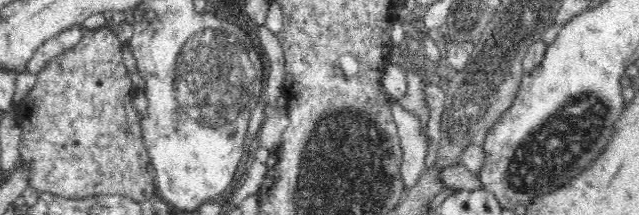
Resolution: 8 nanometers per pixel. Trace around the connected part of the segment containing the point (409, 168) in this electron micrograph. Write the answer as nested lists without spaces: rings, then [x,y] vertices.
[[[383,86],[379,90],[389,102],[390,110],[400,135],[402,158],[400,163],[400,178],[405,191],[417,184],[419,177],[425,171],[425,159],[429,137],[421,124],[421,119],[402,107],[399,100],[394,98]]]

